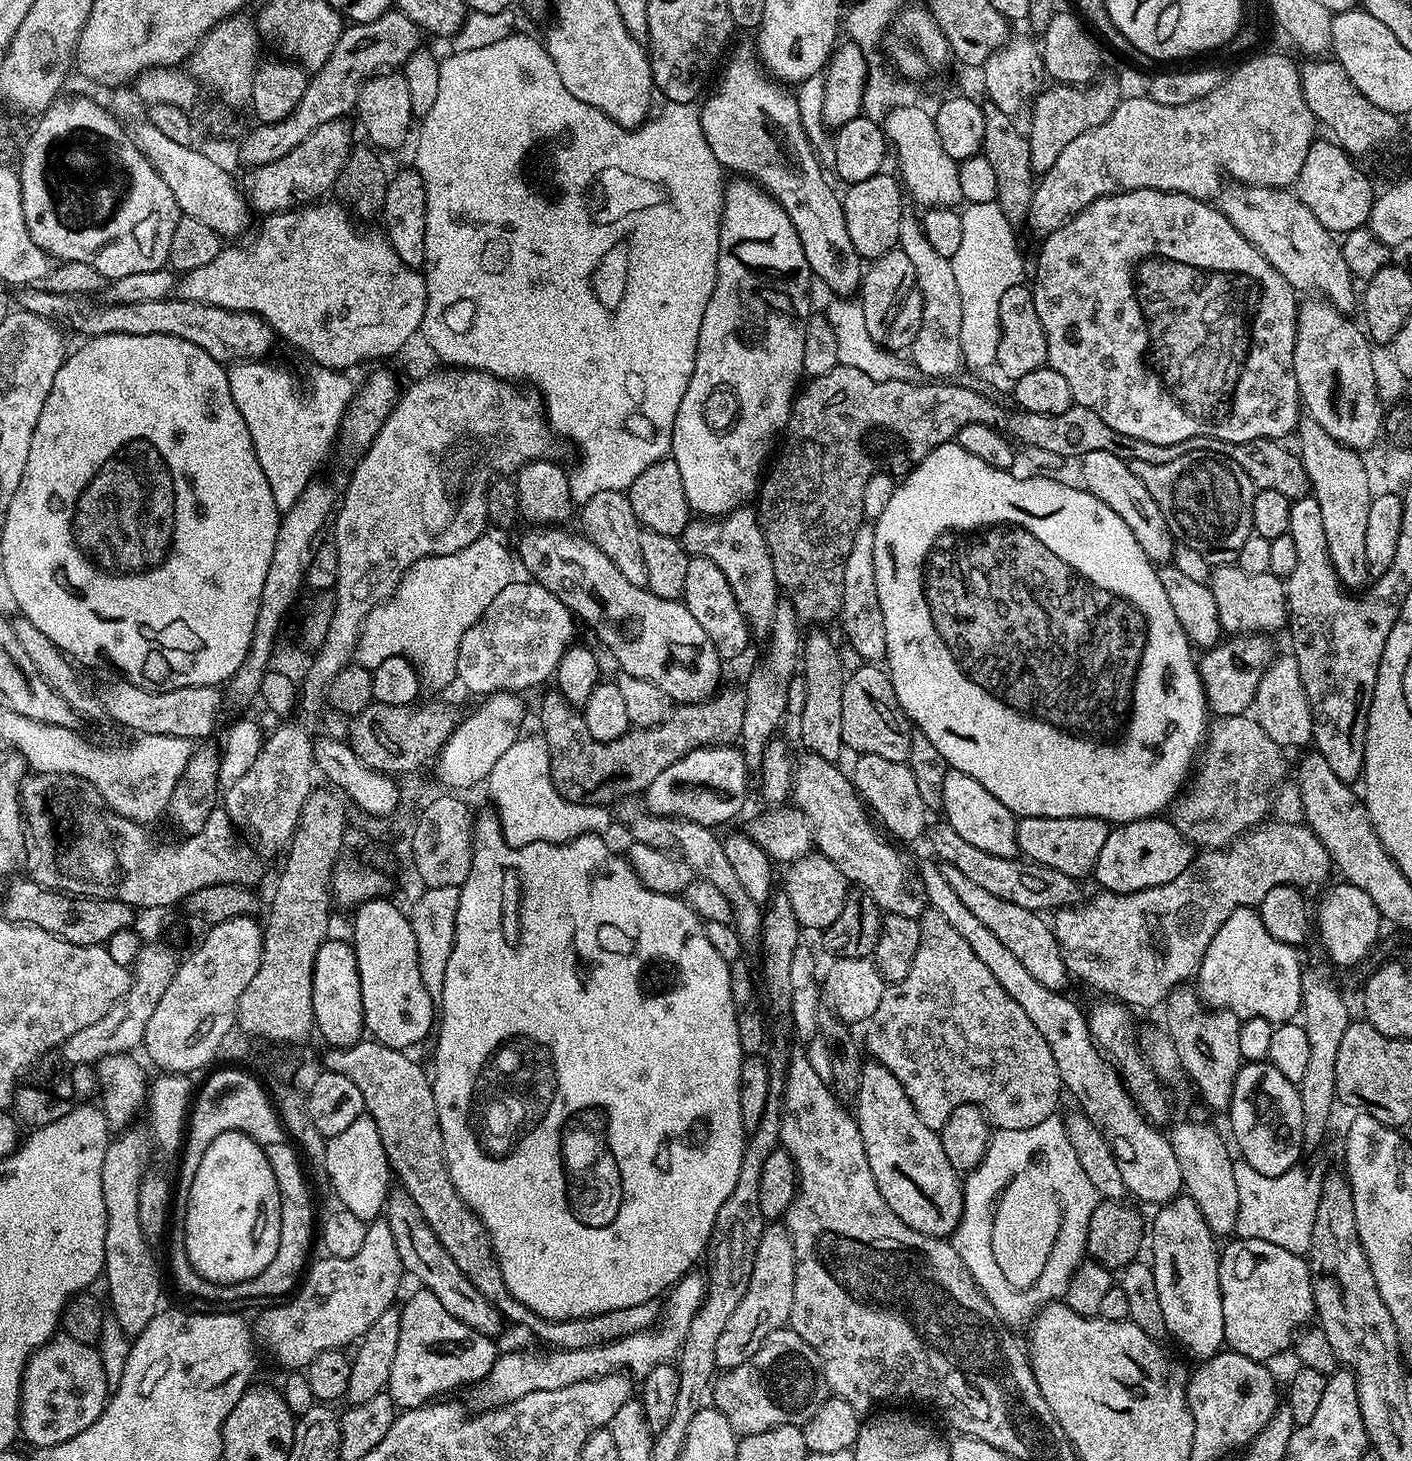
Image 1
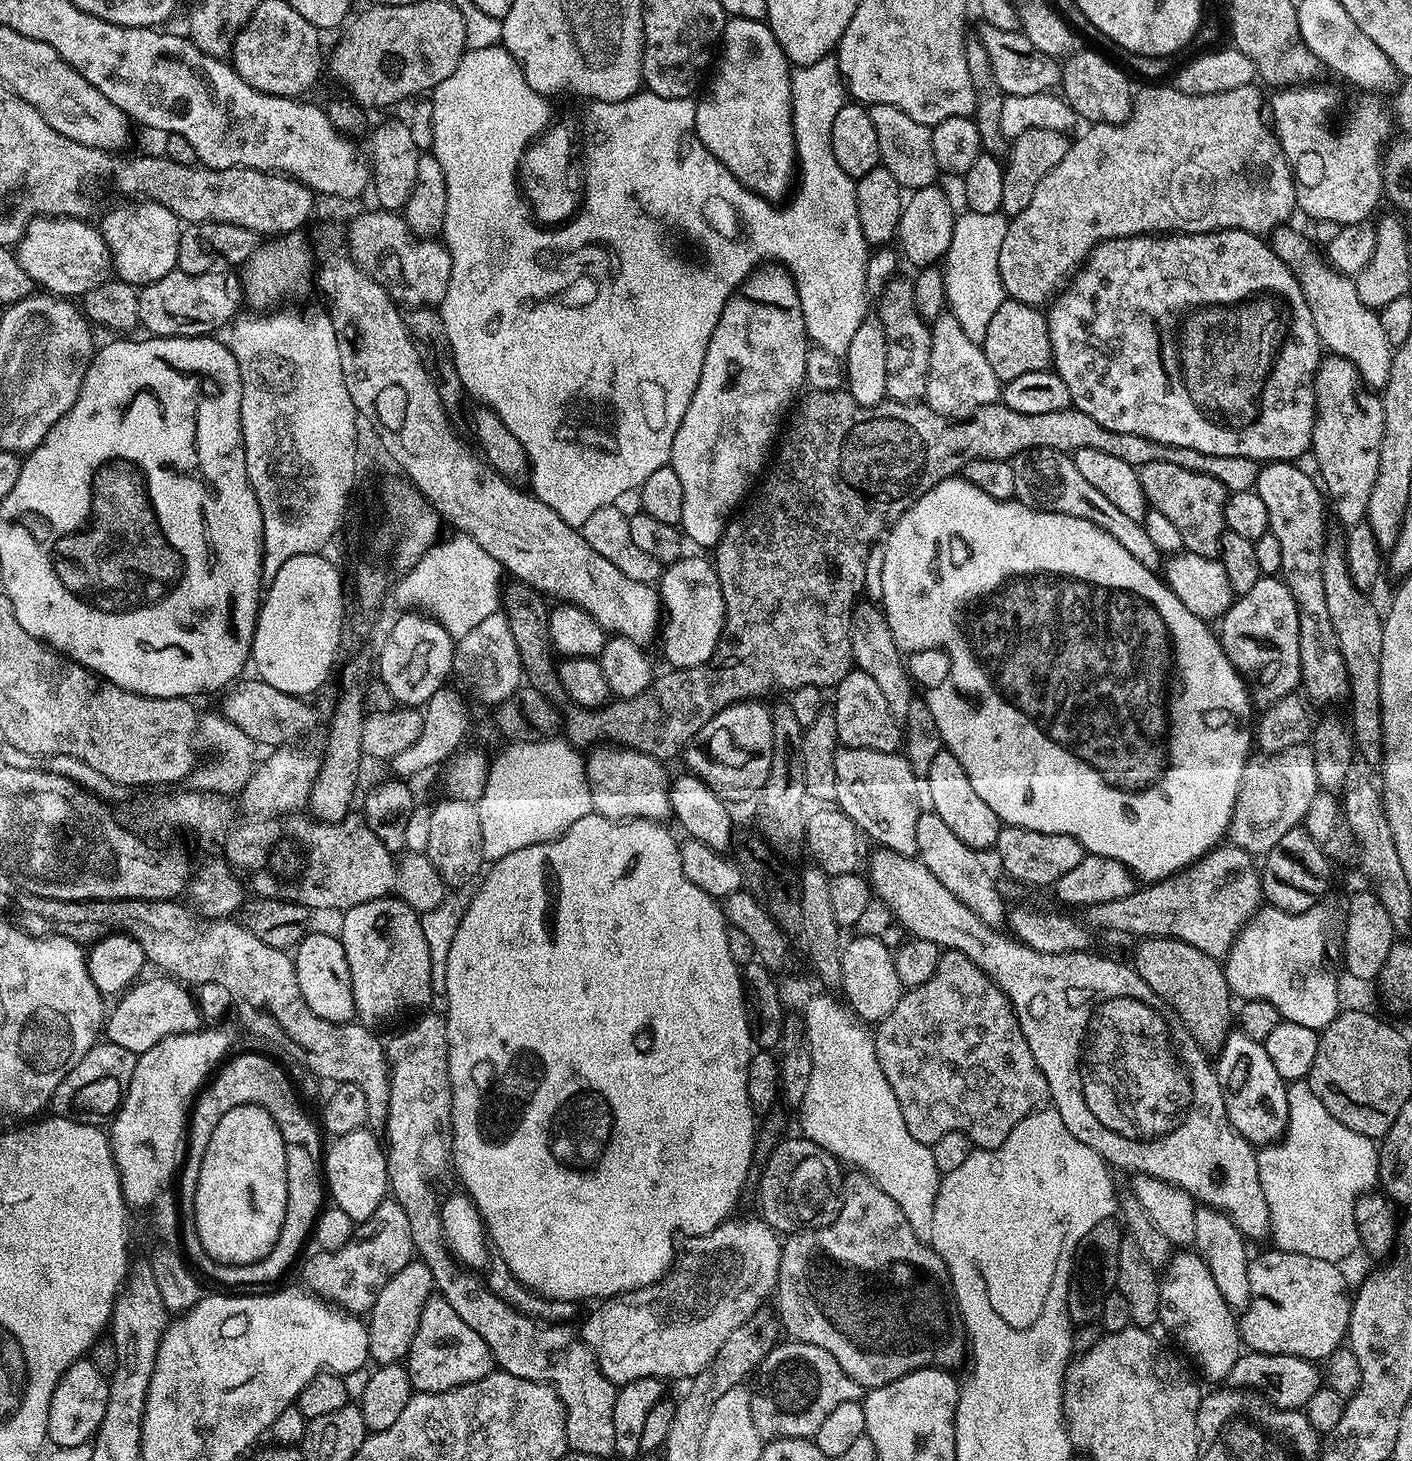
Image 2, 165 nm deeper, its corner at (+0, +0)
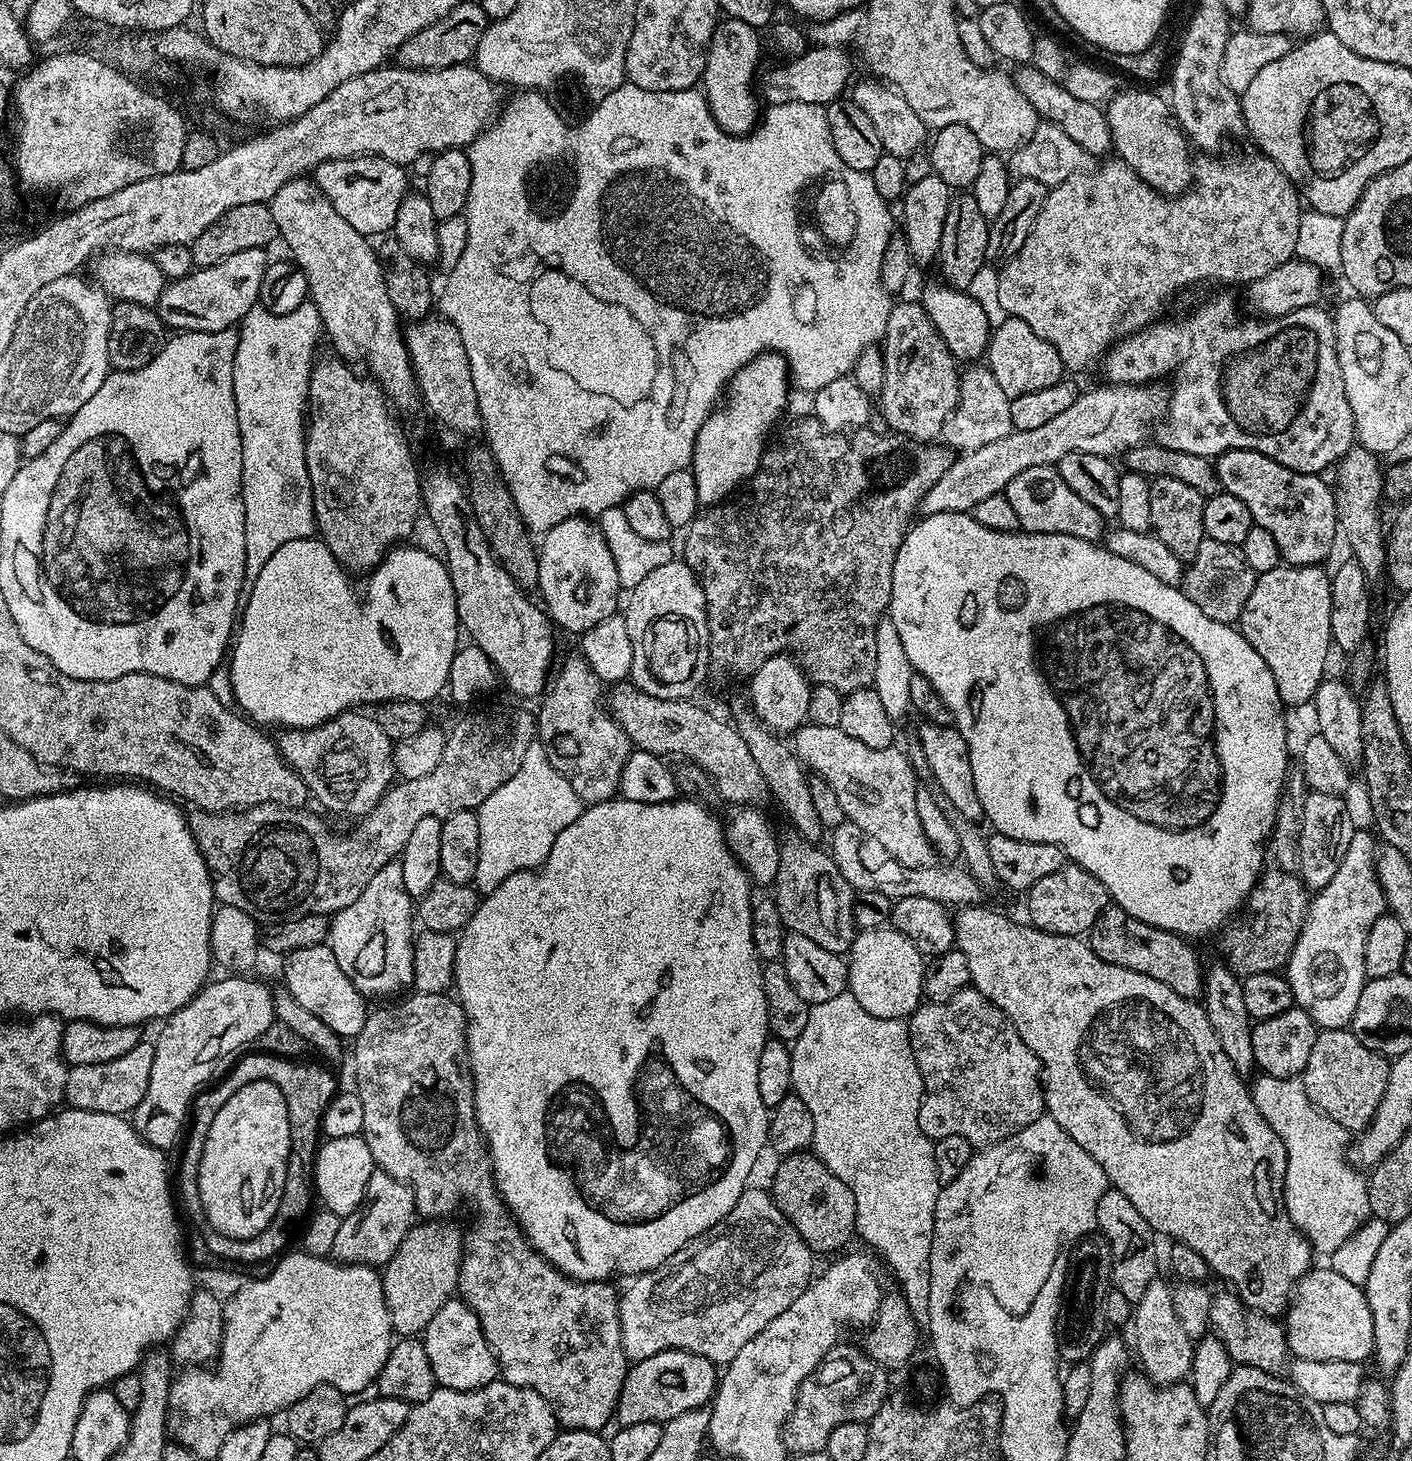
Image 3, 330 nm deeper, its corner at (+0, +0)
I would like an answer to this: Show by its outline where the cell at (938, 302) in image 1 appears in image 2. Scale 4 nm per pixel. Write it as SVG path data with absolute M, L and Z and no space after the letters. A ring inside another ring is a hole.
M945 310L937 320L931 321L930 327L930 370L923 394L928 407L934 409L939 416L956 418L987 404L997 403L1002 396L1002 381L994 374L994 370L990 370L990 362L986 362L983 347L966 338L958 318L951 310Z

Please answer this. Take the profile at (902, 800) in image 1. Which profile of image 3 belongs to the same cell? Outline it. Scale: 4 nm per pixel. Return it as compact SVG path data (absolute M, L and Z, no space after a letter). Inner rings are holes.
M805 722L795 729L794 751L809 773L821 776L830 784L842 806L845 817L866 836L877 839L885 853L906 867L930 867L938 853L918 822L916 790L918 781L907 751L893 746L874 750L862 746L858 738L850 738L834 726L818 726Z

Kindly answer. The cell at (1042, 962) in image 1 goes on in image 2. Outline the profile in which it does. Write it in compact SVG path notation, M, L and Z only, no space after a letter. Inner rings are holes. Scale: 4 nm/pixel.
M931 810L921 811L917 837L916 856L924 863L926 870L930 870L930 874L934 874L934 878L938 878L938 882L942 882L942 886L946 886L946 890L958 898L958 902L970 906L970 910L974 910L974 914L978 914L978 918L982 918L989 928L999 929L1006 920L1006 905L980 857L983 855L977 849L966 846L966 842L961 842L950 826L946 826L946 822L942 822L942 818Z

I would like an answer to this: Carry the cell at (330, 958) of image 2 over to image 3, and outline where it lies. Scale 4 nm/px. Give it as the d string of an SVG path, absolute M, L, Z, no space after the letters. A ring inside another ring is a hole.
M327 943L315 944L314 946L306 946L302 950L294 950L287 953L284 964L284 982L288 986L286 988L287 995L292 996L301 1004L306 1006L306 1010L310 1010L318 1018L322 1018L337 1033L344 1038L354 1038L362 1030L362 1026L366 1026L366 1018L368 1017L370 1008L366 1006L366 997L358 989L355 988L354 982L346 976L345 970L338 964L332 949Z

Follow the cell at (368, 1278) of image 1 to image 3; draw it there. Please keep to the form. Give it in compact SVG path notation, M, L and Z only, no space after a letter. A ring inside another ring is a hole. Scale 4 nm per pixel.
M374 1171L370 1174L370 1182L366 1186L366 1194L358 1210L354 1210L340 1221L331 1259L341 1264L388 1264L417 1220L418 1213L411 1188L390 1174Z

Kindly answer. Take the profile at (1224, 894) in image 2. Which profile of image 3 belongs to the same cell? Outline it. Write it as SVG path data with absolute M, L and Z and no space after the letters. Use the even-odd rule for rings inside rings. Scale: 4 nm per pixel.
M1279 866L1265 867L1238 919L1223 929L1223 959L1227 967L1240 978L1283 969L1292 953L1296 935L1300 933L1300 923L1308 912L1309 903L1309 889L1291 871L1284 871Z

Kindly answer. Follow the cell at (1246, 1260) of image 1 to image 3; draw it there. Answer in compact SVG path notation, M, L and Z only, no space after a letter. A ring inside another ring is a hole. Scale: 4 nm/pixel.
M1319 1266L1313 1267L1296 1283L1292 1299L1286 1309L1286 1315L1282 1320L1282 1327L1284 1330L1284 1337L1288 1339L1288 1351L1298 1360L1309 1360L1310 1362L1364 1362L1367 1361L1367 1356L1369 1359L1369 1357L1373 1355L1374 1318L1370 1314L1370 1304L1366 1302L1366 1294L1364 1293L1363 1287L1348 1281L1347 1278L1342 1278L1342 1274L1338 1274L1330 1266L1324 1266L1324 1268L1319 1268Z

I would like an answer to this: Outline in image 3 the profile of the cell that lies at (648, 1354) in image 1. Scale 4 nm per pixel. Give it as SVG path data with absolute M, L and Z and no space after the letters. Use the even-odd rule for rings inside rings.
M745 1187L742 1198L734 1202L734 1210L722 1218L710 1230L706 1230L698 1238L686 1242L682 1250L678 1250L662 1266L649 1272L642 1272L631 1281L632 1284L620 1296L620 1329L622 1330L622 1346L629 1361L650 1358L654 1354L662 1354L666 1350L686 1350L690 1354L698 1354L711 1364L727 1366L782 1310L787 1310L812 1283L812 1259L814 1253L808 1244L794 1230L794 1226L778 1210L775 1200L767 1191L760 1188Z

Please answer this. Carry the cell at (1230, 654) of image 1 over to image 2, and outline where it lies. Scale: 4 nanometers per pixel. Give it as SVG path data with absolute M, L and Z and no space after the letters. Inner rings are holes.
M1261 575L1250 590L1233 599L1228 611L1219 617L1219 624L1220 645L1237 672L1260 672L1260 680L1264 683L1260 696L1264 702L1291 696L1301 687L1298 606L1283 579Z

